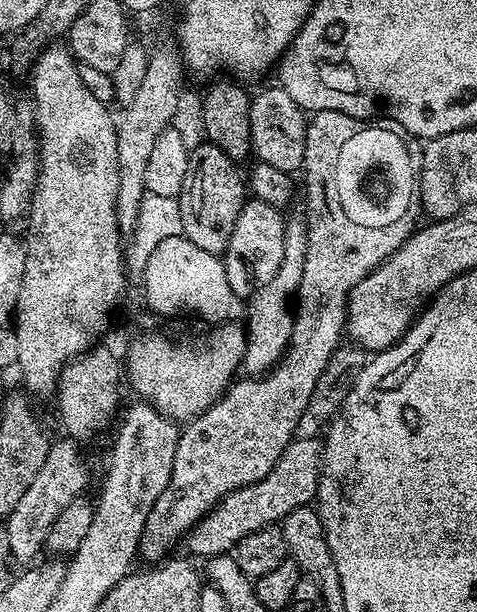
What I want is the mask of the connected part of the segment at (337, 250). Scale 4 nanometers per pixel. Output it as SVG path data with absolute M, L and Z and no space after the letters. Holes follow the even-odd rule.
M318 110L307 119L307 123L306 152L302 167L302 198L304 194L304 206L308 209L306 264L302 264L302 284L294 299L288 346L280 361L267 374L263 377L244 376L233 381L209 410L191 419L180 430L178 448L174 448L174 468L170 472L170 484L166 484L166 492L158 496L154 508L150 510L150 516L146 516L146 528L140 537L138 554L141 559L148 561L145 563L156 564L167 559L175 551L172 549L175 548L176 541L179 538L181 541L227 494L262 481L274 468L274 464L278 464L284 449L297 437L299 430L296 429L299 428L300 421L305 421L314 384L318 384L318 376L326 372L326 364L330 364L332 353L342 345L342 337L346 332L349 294L374 267L383 264L417 229L416 213L419 215L422 207L420 187L412 176L420 176L418 158L410 151L410 142L406 138L392 138L394 132L390 130L389 121L355 118L337 110ZM346 130L348 134L350 130L358 132L346 138ZM360 132L364 132L362 140L358 138ZM384 166L392 170L390 178L396 178L394 196L384 196L382 190L376 190L370 184L370 176L378 176Z

